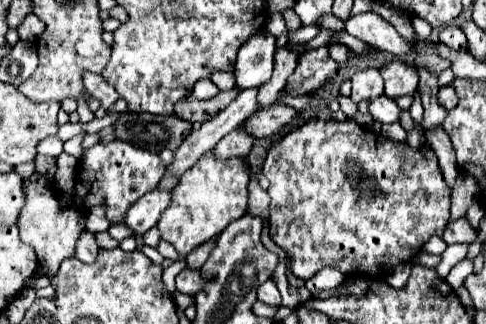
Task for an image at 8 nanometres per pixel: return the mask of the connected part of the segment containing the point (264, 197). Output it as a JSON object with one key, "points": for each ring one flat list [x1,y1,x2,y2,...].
{"points":[[254,173,250,175,248,195,250,195,250,201,248,201,248,213,266,219,266,215,268,215,268,205,270,205,270,197,268,197,268,193,258,185,258,179,256,179]]}

